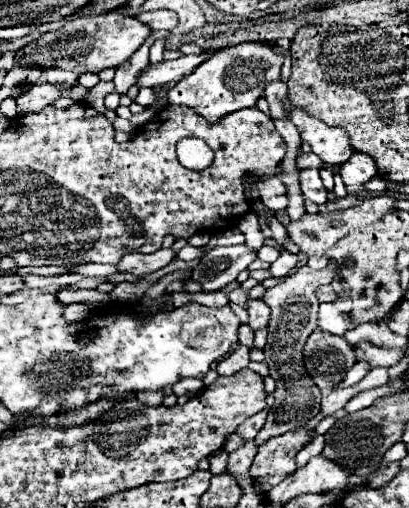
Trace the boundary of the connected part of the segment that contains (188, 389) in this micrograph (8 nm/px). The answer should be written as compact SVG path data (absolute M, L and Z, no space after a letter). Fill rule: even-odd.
M183 378L179 380L179 384L173 386L173 392L177 396L189 396L189 398L199 394L201 390L203 390L203 382L199 378Z

